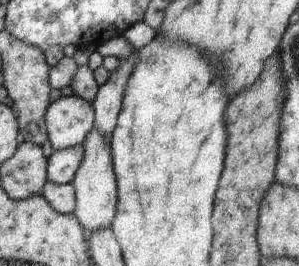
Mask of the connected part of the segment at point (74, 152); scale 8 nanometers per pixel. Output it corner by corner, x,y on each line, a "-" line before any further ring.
83,145
54,151
48,157
47,178
56,185
72,182
84,155

